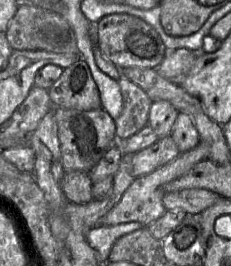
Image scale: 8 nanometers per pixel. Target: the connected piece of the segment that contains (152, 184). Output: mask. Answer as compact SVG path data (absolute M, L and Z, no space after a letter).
M200 142L194 149L180 153L172 162L151 173L135 178L120 200L99 220L98 225L116 225L133 221L140 222L145 226L150 225L166 212L162 199L168 189L168 184L183 176L197 163L208 159L209 153L209 145Z

